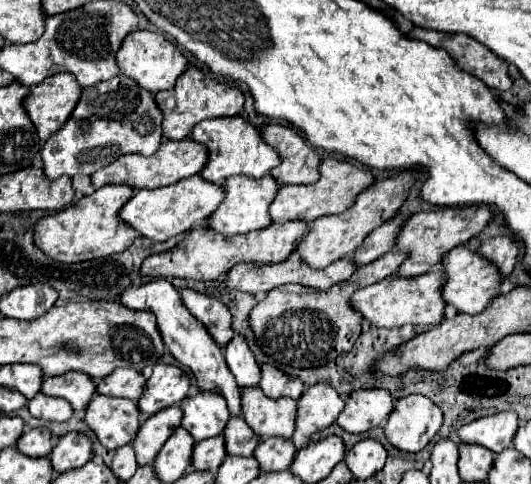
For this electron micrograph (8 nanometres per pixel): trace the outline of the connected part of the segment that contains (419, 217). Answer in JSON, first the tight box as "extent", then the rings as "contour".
{"extent":[396,206,494,278],"contour":[[[452,206],[452,208],[444,208],[444,210],[436,210],[436,212],[412,214],[398,236],[398,248],[406,250],[410,256],[396,274],[406,276],[406,278],[426,274],[432,266],[440,264],[440,258],[444,258],[444,254],[448,254],[448,250],[468,242],[472,236],[478,236],[488,226],[492,216],[494,214],[488,206],[486,208],[484,206],[464,206],[464,208]]]}

